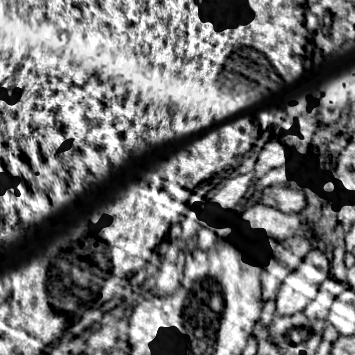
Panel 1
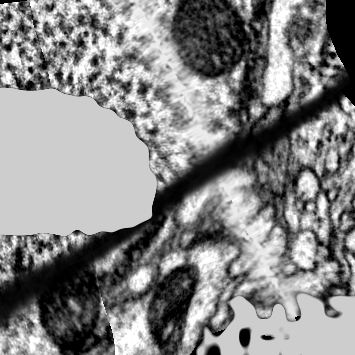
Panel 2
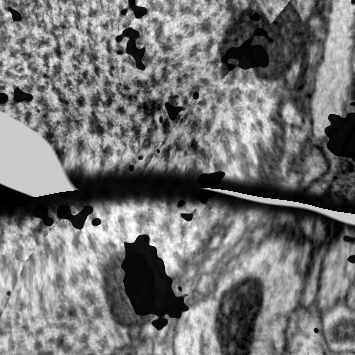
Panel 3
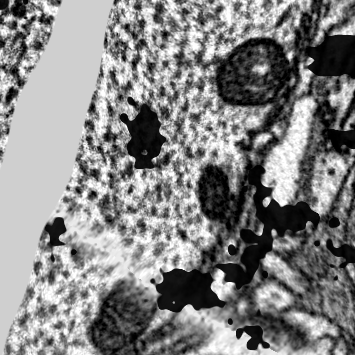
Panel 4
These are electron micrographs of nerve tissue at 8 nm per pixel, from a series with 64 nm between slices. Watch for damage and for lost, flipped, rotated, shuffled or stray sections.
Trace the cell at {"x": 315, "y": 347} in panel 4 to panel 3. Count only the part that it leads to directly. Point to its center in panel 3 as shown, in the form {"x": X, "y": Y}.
{"x": 340, "y": 268}

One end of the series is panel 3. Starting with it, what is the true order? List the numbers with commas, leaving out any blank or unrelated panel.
3, 1, 2, 4

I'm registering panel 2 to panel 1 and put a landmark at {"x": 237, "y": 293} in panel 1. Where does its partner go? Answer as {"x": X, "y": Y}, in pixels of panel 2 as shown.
{"x": 211, "y": 267}

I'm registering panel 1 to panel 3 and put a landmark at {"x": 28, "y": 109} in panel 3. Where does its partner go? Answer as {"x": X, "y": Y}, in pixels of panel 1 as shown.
{"x": 34, "y": 104}

